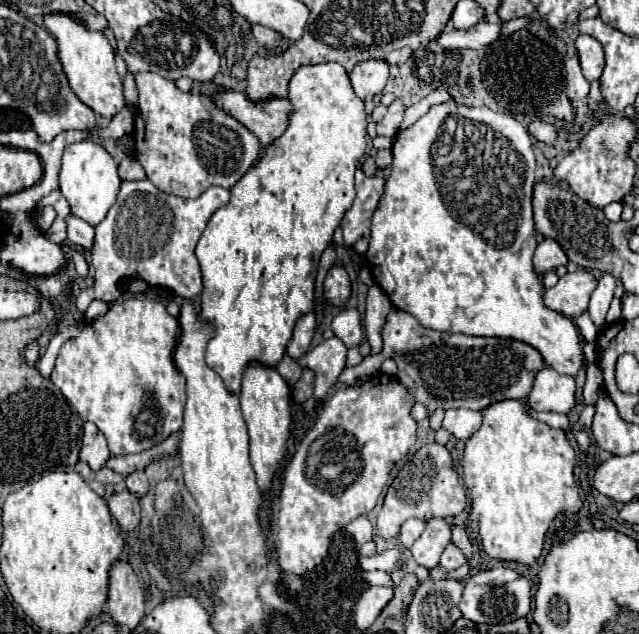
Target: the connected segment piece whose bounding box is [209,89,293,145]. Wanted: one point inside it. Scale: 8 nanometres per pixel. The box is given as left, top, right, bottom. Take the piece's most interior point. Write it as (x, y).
(267, 120)

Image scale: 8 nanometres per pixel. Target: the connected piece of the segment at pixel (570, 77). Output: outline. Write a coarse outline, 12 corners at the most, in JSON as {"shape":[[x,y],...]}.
{"shape":[[578,56],[565,61],[566,94],[579,101],[589,93]]}

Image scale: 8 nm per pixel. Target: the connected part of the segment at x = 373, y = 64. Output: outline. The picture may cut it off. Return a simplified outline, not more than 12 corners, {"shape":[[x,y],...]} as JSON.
{"shape":[[363,61],[353,67],[351,85],[363,101],[385,89],[389,63]]}

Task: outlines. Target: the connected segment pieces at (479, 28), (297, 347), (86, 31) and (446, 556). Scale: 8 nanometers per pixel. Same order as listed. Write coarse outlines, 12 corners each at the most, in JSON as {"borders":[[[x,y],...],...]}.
{"borders":[[[477,23],[467,31],[443,31],[443,47],[477,49],[499,37],[499,23]],[[315,313],[297,319],[287,353],[293,359],[309,349]],[[45,13],[73,93],[95,113],[125,107],[115,53],[101,31]],[[455,543],[443,551],[439,567],[455,571],[467,563]]]}

